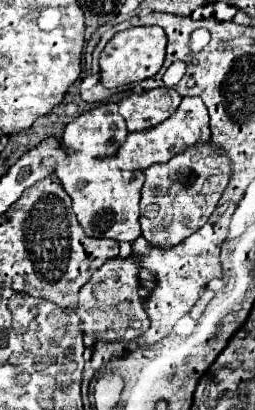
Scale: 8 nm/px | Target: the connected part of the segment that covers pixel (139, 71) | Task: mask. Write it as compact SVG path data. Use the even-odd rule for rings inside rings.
M135 26L115 34L101 52L101 84L105 88L117 88L131 82L141 82L145 78L155 76L165 60L167 36L159 26Z

